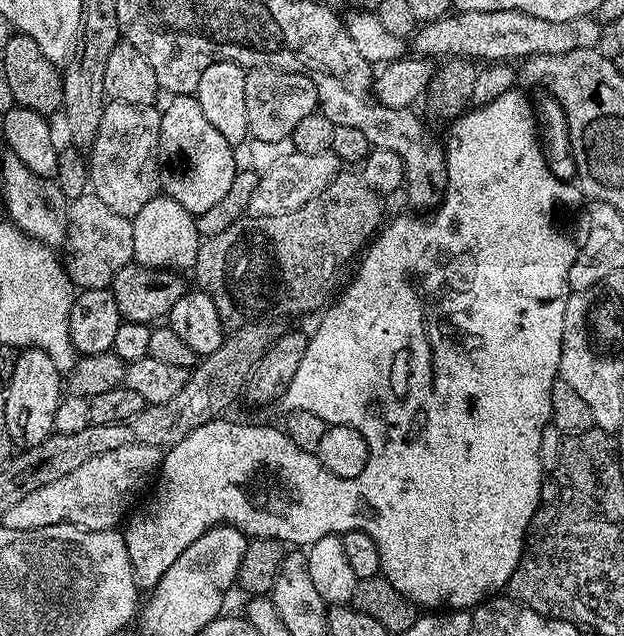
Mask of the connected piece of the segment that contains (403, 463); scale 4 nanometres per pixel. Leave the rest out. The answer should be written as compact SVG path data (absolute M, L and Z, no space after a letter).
M512 88L504 91L501 96L497 96L495 100L489 104L478 108L468 109L466 112L459 115L450 123L451 131L447 134L447 142L445 141L445 157L447 159L447 195L443 197L443 203L435 207L430 216L415 216L419 218L395 218L386 223L376 233L370 246L366 249L363 263L362 260L358 263L359 271L355 274L355 279L347 286L347 291L343 294L343 299L340 300L336 306L328 305L322 311L323 319L319 322L319 327L315 331L310 331L307 339L307 347L305 348L305 357L301 360L301 368L297 368L297 373L293 376L293 387L301 388L303 386L304 398L291 398L290 393L282 395L279 401L280 408L285 412L312 410L317 416L321 416L321 420L325 420L328 426L352 426L357 432L361 432L361 436L365 436L367 447L369 448L369 460L365 464L365 472L361 472L361 476L356 478L342 478L341 476L333 476L333 472L329 472L324 468L323 463L319 461L318 457L310 450L302 450L297 448L297 444L293 444L293 440L287 438L286 433L282 429L279 430L250 430L243 422L226 422L226 417L220 416L214 421L201 424L195 431L190 432L180 442L171 446L163 455L161 469L157 475L157 483L159 482L159 491L156 492L155 498L151 498L143 506L143 511L136 516L135 522L128 521L126 523L127 530L122 531L123 539L125 540L125 548L129 552L129 560L135 569L135 576L139 580L140 587L153 588L161 580L161 576L169 568L169 564L173 564L173 560L177 560L177 556L181 556L181 552L185 552L185 548L189 548L189 544L193 544L193 540L197 540L201 536L205 536L205 532L209 532L215 526L236 526L242 534L248 535L251 538L276 538L278 542L290 544L295 548L310 547L312 541L316 538L324 538L330 534L343 535L350 530L360 530L365 532L365 536L369 536L373 540L373 544L377 544L377 552L381 552L381 574L389 580L389 584L393 584L393 588L397 588L397 592L401 592L411 602L414 602L419 608L450 608L451 610L465 610L469 606L478 606L480 602L486 602L488 598L498 595L500 591L507 585L507 581L513 576L513 572L519 563L519 557L523 551L523 544L527 536L527 529L531 527L531 517L535 515L535 509L539 507L539 494L543 490L545 481L545 466L543 470L543 458L539 453L543 450L543 429L549 426L551 422L551 393L553 392L553 384L555 379L559 377L559 365L561 364L561 328L565 320L565 304L567 303L567 295L569 293L567 288L567 277L569 276L569 268L573 268L573 260L575 259L575 251L577 249L574 241L570 242L561 231L555 227L555 206L559 206L562 202L571 202L575 198L576 187L568 184L566 181L557 179L550 172L546 166L546 160L543 159L542 148L540 146L540 137L537 133L536 116L533 109L533 102L530 98L527 99L525 95L519 91L519 88Z

